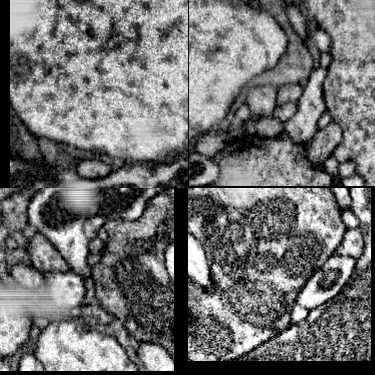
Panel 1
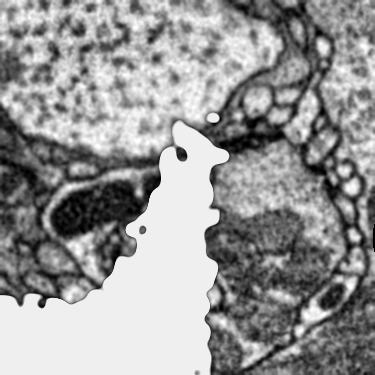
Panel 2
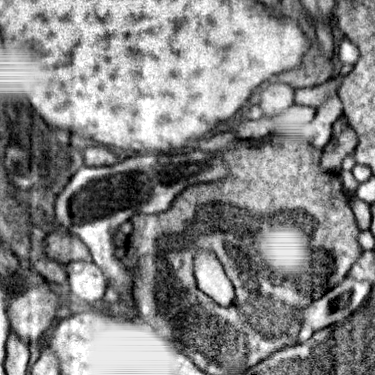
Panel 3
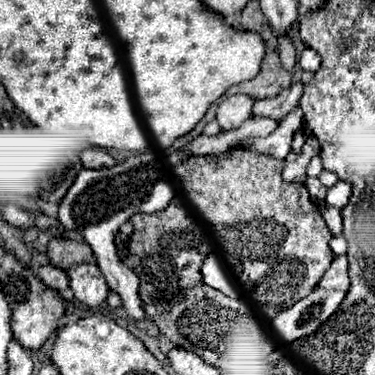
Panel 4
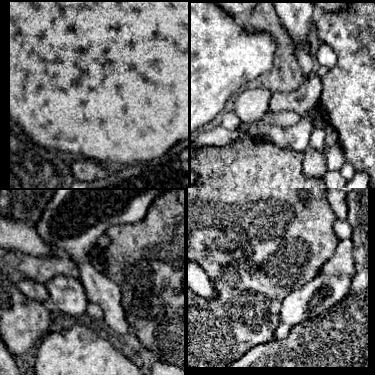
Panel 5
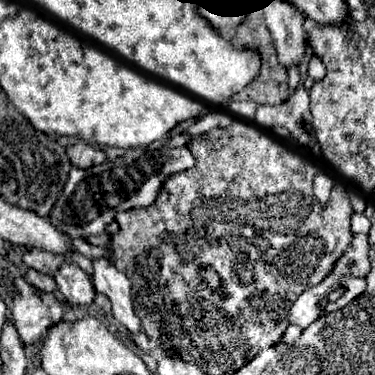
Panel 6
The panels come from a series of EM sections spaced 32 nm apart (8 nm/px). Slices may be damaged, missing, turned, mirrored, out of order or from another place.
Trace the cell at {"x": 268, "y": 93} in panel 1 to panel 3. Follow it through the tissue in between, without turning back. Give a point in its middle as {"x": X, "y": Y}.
{"x": 275, "y": 98}

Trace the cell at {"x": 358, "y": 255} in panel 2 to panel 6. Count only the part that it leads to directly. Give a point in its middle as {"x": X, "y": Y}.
{"x": 355, "y": 263}

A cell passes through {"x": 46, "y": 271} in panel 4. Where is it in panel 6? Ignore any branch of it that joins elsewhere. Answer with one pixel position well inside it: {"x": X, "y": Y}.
{"x": 40, "y": 282}

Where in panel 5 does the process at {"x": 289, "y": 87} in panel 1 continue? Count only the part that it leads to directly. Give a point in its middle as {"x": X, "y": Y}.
{"x": 306, "y": 100}

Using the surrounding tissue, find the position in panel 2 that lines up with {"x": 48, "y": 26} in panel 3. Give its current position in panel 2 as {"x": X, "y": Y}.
{"x": 22, "y": 42}

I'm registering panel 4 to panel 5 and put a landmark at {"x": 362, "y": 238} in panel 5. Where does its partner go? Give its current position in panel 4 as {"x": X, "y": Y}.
{"x": 357, "y": 255}

